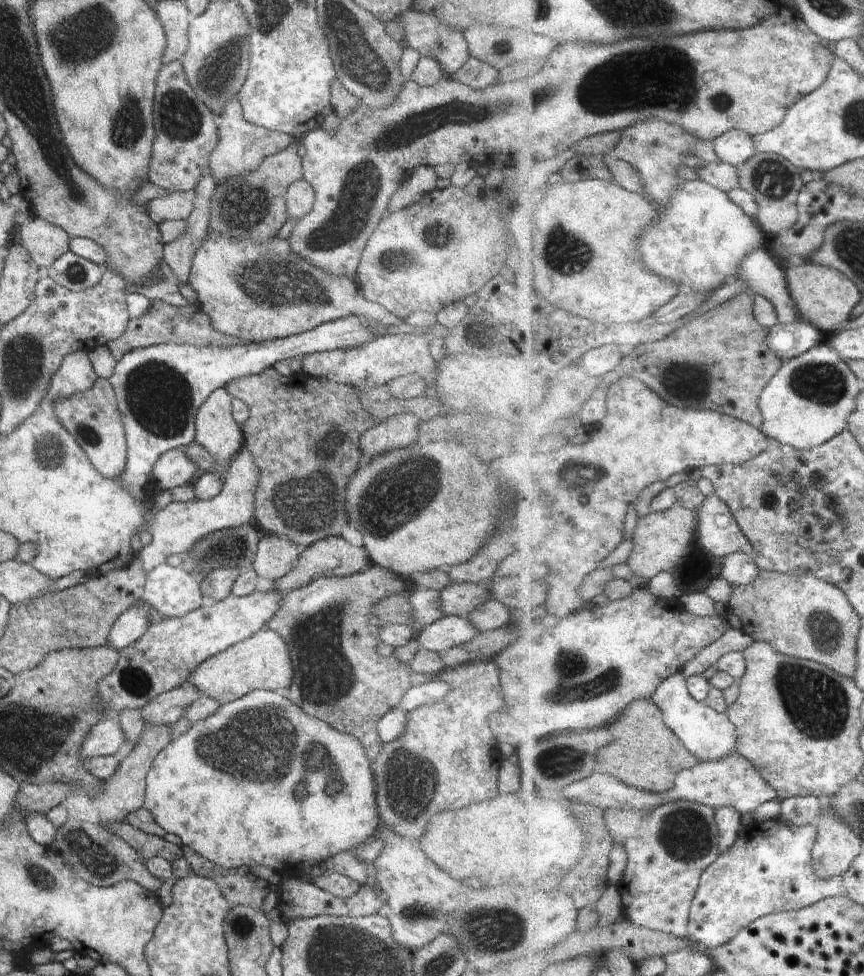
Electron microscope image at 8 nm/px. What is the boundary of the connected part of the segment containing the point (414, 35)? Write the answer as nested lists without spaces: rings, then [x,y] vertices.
[[[411,8],[404,14],[400,14],[395,20],[404,28],[404,36],[408,47],[417,50],[421,57],[434,60],[445,76],[451,76],[454,72],[460,70],[464,62],[470,57],[463,34],[458,32],[456,28],[448,26],[448,24],[442,24],[438,18],[434,18],[430,14],[417,12],[414,8]]]

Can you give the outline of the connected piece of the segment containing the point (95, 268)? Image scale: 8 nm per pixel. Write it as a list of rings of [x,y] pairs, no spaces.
[[[67,251],[62,254],[48,269],[43,270],[42,274],[52,278],[64,288],[70,291],[84,291],[92,286],[96,286],[106,268],[104,265],[96,265],[84,258]]]

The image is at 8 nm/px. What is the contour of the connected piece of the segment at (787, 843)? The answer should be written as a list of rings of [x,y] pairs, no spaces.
[[[786,818],[776,820],[757,820],[751,826],[744,826],[741,836],[728,852],[709,867],[702,876],[697,898],[694,898],[690,920],[690,937],[694,942],[700,942],[708,948],[720,948],[738,937],[742,929],[753,925],[760,918],[782,912],[803,910],[818,905],[825,899],[848,895],[845,878],[830,878],[824,880],[816,874],[813,866],[814,844],[818,840],[818,824],[794,826],[786,822]]]

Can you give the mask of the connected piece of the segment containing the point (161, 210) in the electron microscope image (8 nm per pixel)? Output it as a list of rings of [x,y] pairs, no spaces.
[[[194,190],[171,192],[163,197],[149,200],[145,206],[148,217],[154,225],[164,222],[164,220],[187,220],[192,213],[192,204],[194,204],[196,192]]]

